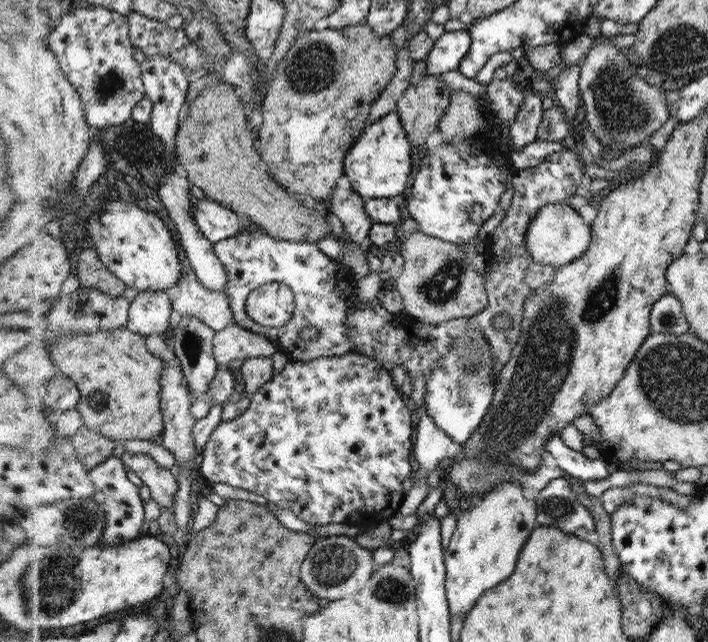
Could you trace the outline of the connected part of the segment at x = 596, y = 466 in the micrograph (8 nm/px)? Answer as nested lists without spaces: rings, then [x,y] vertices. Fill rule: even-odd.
[[[560,433],[551,436],[549,442],[547,442],[547,449],[556,459],[558,467],[565,473],[584,482],[608,478],[620,468],[615,463],[609,464],[603,456],[592,460],[585,457],[580,451],[574,451],[566,447],[562,442]]]

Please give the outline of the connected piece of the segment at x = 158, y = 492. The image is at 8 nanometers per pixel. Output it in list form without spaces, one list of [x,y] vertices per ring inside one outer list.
[[[126,452],[123,455],[126,466],[144,479],[145,485],[151,489],[153,499],[160,505],[168,508],[176,508],[178,490],[181,485],[179,479],[172,474],[172,470],[163,469],[150,454],[133,454]]]

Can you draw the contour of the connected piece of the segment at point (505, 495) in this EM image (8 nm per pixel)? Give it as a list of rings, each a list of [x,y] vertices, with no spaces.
[[[514,480],[502,484],[480,498],[480,503],[470,507],[457,519],[455,531],[449,540],[448,547],[444,551],[445,565],[445,595],[448,601],[450,616],[466,614],[472,610],[476,600],[488,590],[500,584],[504,578],[508,578],[514,568],[520,554],[520,548],[524,546],[526,538],[532,534],[536,524],[536,502],[526,500],[520,486],[516,486]]]

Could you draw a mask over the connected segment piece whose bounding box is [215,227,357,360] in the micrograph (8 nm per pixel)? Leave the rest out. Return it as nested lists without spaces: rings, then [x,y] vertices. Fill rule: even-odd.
[[[256,227],[215,243],[215,249],[231,278],[227,292],[238,325],[267,336],[289,360],[314,360],[357,352],[349,335],[347,319],[356,301],[352,289],[357,280],[346,265],[321,252],[317,243],[278,239]],[[271,282],[288,285],[295,300],[292,318],[278,328],[256,322],[247,309],[252,292]],[[307,326],[315,326],[319,330],[319,338],[311,345],[299,337],[299,332]]]

